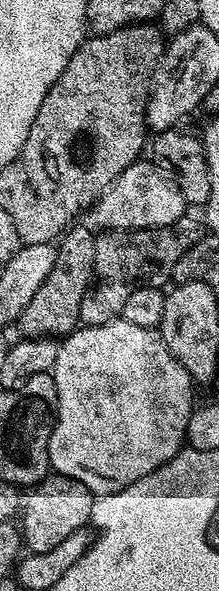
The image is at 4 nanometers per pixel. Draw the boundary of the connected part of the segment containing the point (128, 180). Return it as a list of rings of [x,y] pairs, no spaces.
[[[152,161],[132,163],[108,187],[87,212],[88,226],[98,232],[134,231],[166,227],[186,218],[187,204],[177,182],[170,175],[157,168]]]

